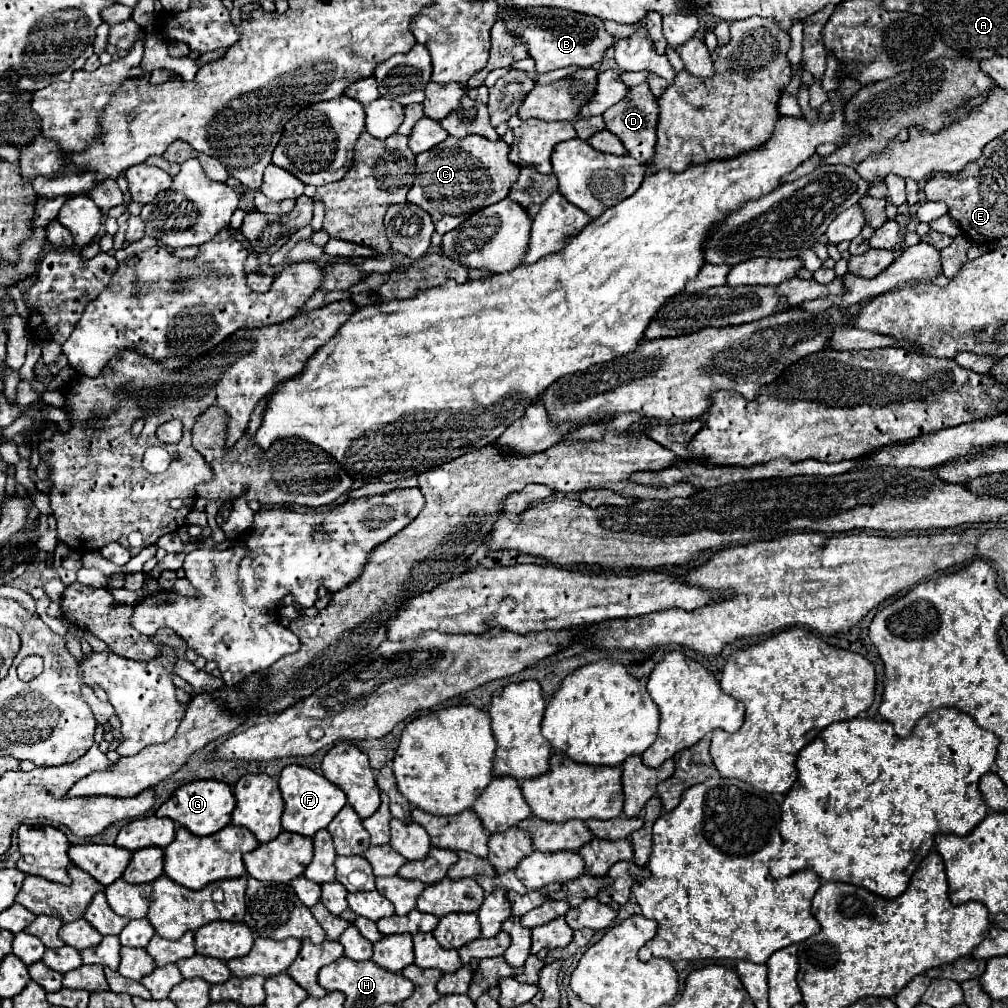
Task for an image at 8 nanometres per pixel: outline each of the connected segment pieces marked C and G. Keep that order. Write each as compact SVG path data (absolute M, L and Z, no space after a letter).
M477 134L465 138L449 136L435 148L417 154L417 178L407 200L429 212L435 222L435 232L443 236L465 222L469 214L507 198L511 184L519 178L519 170L509 160L509 144L501 138L493 142Z
M195 780L177 788L171 794L171 798L157 808L155 814L171 818L173 822L181 824L195 836L209 836L229 824L233 808L235 808L235 796L229 784L219 782L219 780Z

